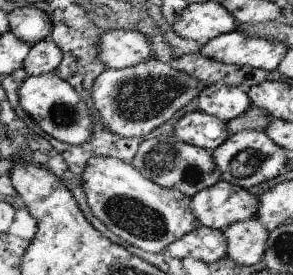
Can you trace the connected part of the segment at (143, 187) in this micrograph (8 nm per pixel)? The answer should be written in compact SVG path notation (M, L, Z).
M90 157L80 178L81 187L93 215L118 238L142 248L143 251L162 253L168 243L184 236L197 226L191 212L191 197L144 178L136 167L119 158Z

